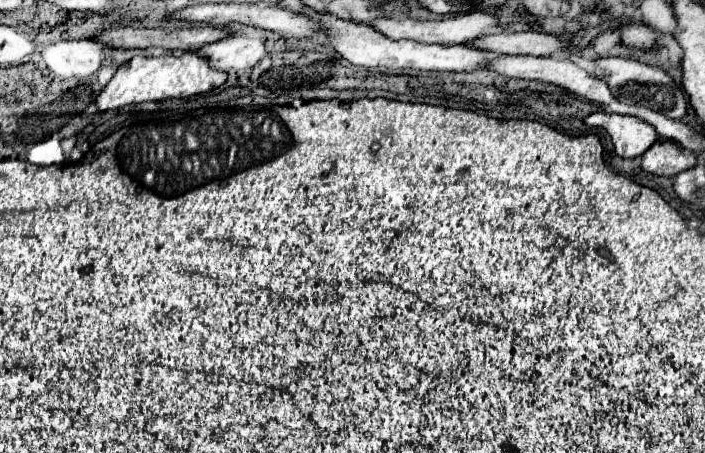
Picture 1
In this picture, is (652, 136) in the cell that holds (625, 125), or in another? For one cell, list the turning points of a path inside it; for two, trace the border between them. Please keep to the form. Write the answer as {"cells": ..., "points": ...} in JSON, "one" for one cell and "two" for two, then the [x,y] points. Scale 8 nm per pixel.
{"cells":"one","points":[[638,137]]}

